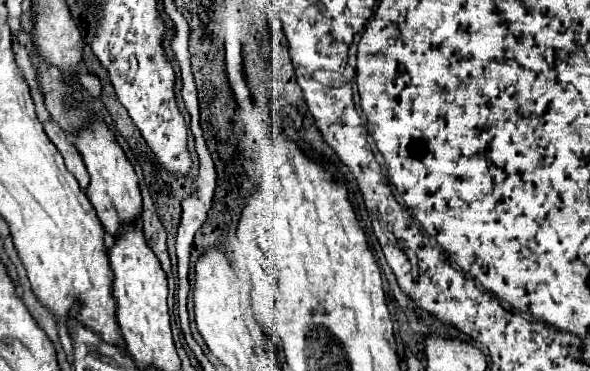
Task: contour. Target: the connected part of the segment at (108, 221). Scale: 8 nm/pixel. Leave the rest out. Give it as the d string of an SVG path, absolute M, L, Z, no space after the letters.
M91 119L89 129L77 133L75 145L77 145L77 149L85 161L85 167L89 171L89 177L91 177L89 187L87 187L87 197L89 197L91 205L95 207L97 217L101 219L107 235L111 239L115 239L115 235L119 235L125 225L141 221L143 203L141 203L141 191L137 185L137 175L133 171L131 163L127 161L125 153L121 151L121 147L115 143L113 133L99 119Z

